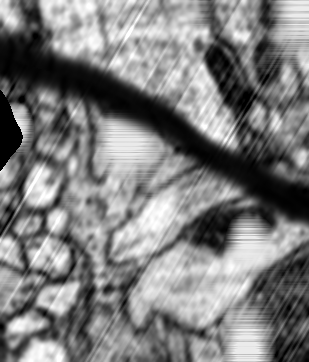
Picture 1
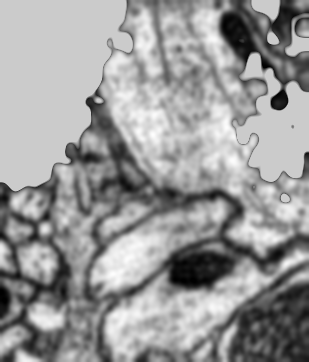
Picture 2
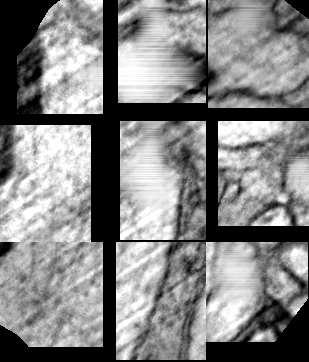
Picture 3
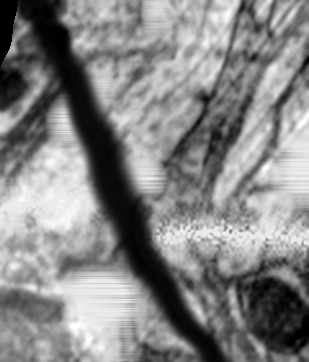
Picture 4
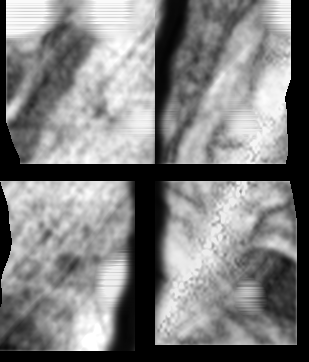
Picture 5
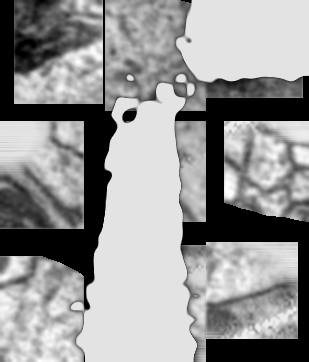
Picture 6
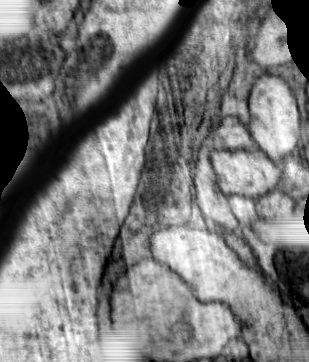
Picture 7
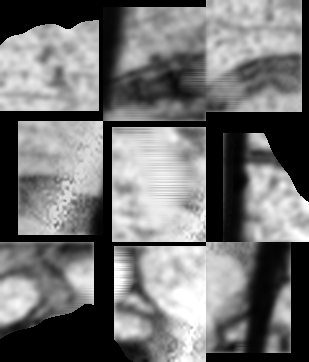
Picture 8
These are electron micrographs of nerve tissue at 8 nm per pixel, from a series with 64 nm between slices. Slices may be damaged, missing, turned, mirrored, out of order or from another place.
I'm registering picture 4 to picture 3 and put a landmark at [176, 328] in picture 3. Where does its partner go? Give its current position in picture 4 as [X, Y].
[246, 78]

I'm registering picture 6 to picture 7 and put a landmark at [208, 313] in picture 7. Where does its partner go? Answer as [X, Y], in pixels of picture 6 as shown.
[63, 130]

